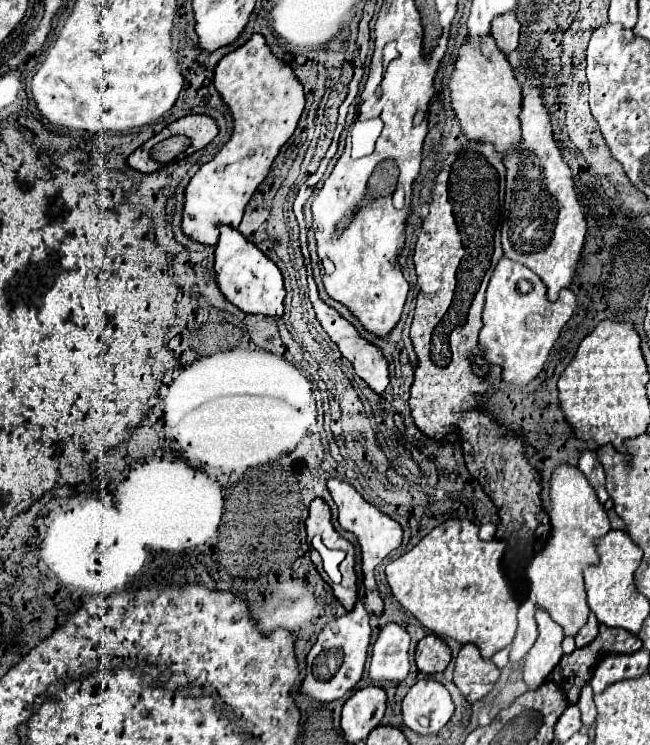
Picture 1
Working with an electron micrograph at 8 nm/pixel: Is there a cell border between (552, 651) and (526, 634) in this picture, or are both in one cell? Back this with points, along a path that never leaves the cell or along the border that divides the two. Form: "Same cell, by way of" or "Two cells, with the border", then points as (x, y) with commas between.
Two cells, with the border (526, 656), (530, 648), (534, 646), (538, 635), (538, 625), (535, 619), (537, 609)

